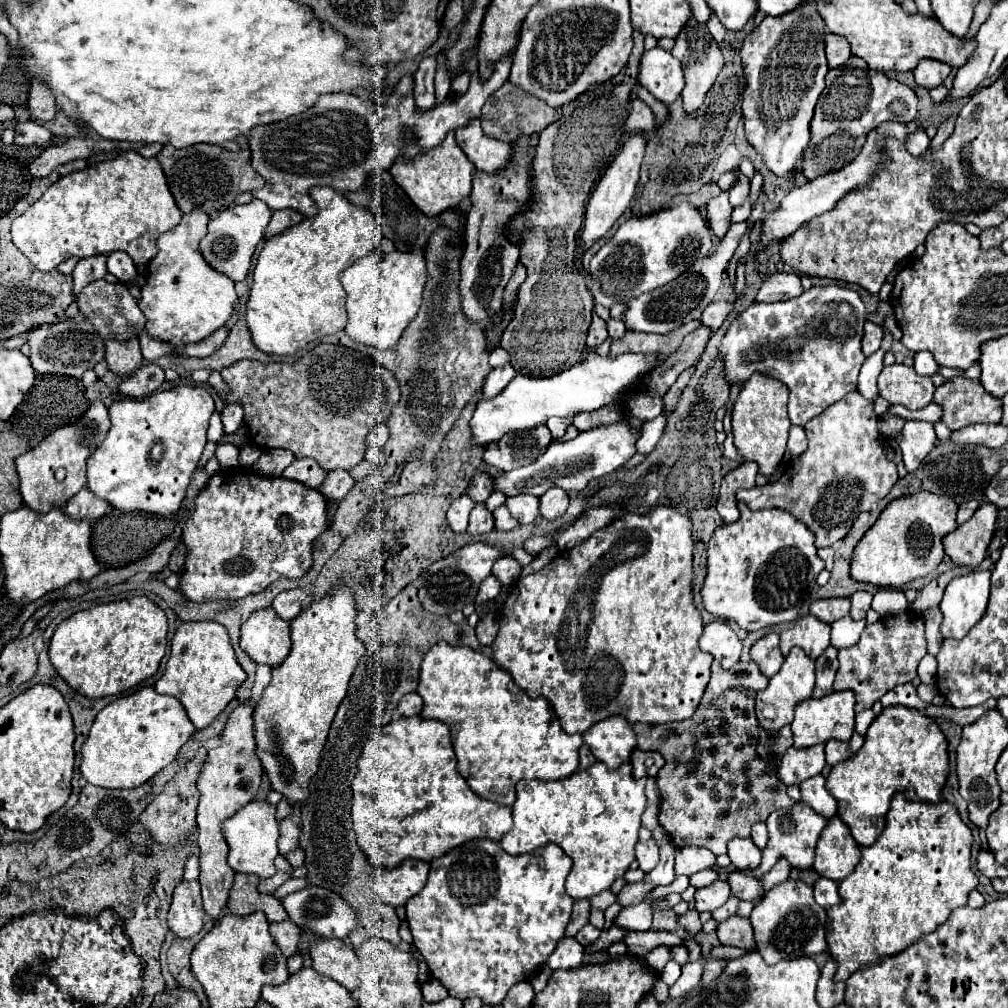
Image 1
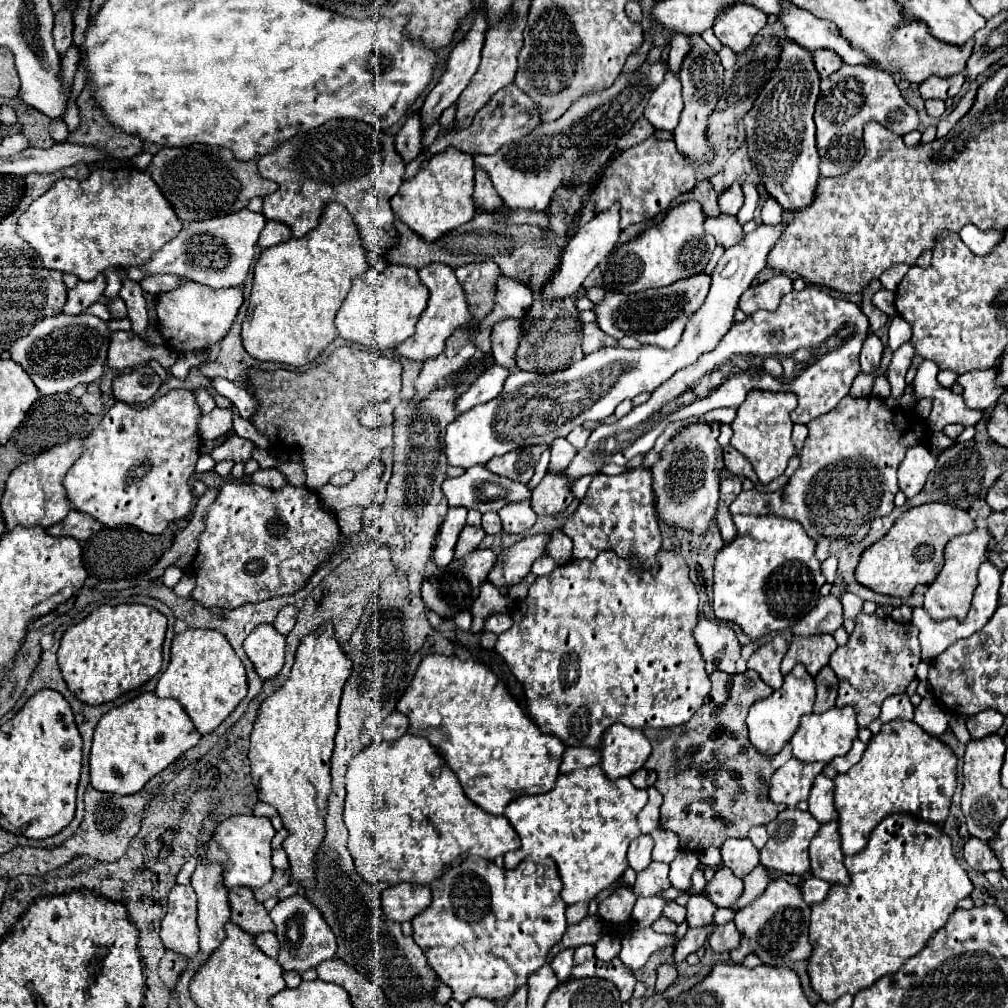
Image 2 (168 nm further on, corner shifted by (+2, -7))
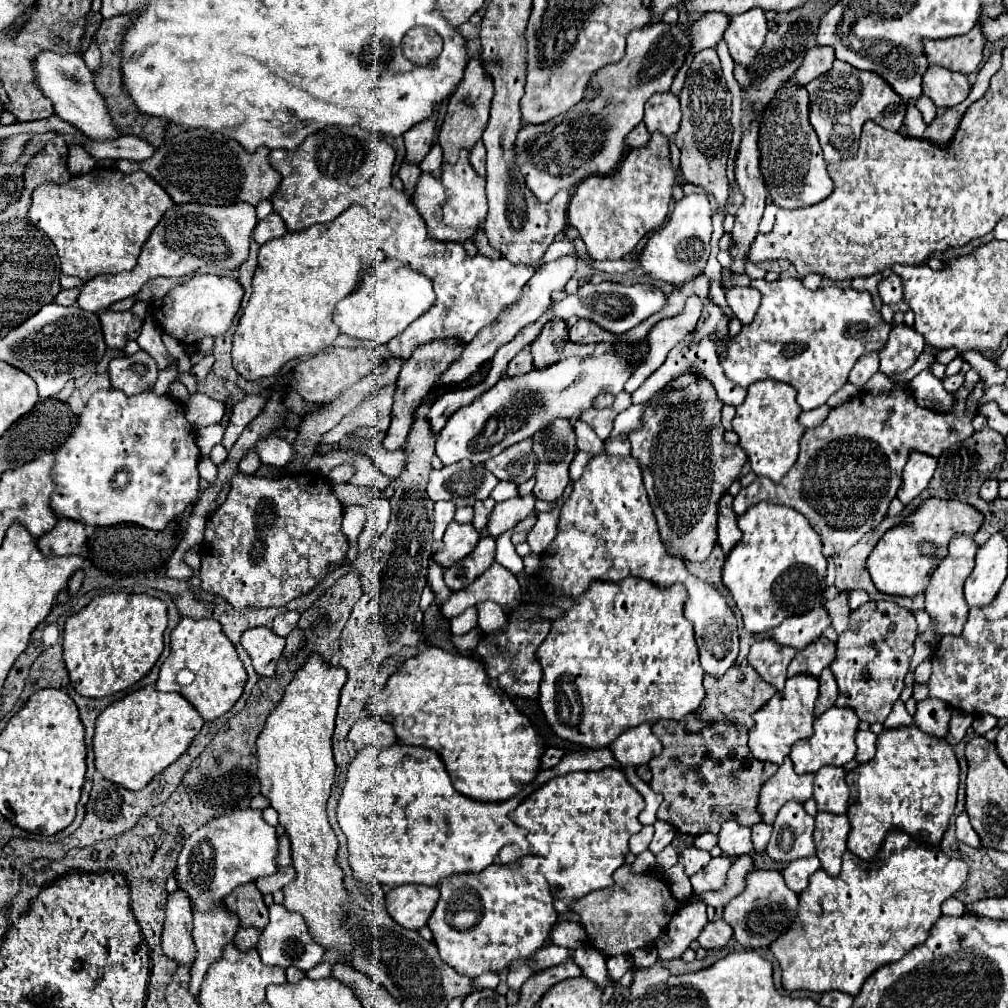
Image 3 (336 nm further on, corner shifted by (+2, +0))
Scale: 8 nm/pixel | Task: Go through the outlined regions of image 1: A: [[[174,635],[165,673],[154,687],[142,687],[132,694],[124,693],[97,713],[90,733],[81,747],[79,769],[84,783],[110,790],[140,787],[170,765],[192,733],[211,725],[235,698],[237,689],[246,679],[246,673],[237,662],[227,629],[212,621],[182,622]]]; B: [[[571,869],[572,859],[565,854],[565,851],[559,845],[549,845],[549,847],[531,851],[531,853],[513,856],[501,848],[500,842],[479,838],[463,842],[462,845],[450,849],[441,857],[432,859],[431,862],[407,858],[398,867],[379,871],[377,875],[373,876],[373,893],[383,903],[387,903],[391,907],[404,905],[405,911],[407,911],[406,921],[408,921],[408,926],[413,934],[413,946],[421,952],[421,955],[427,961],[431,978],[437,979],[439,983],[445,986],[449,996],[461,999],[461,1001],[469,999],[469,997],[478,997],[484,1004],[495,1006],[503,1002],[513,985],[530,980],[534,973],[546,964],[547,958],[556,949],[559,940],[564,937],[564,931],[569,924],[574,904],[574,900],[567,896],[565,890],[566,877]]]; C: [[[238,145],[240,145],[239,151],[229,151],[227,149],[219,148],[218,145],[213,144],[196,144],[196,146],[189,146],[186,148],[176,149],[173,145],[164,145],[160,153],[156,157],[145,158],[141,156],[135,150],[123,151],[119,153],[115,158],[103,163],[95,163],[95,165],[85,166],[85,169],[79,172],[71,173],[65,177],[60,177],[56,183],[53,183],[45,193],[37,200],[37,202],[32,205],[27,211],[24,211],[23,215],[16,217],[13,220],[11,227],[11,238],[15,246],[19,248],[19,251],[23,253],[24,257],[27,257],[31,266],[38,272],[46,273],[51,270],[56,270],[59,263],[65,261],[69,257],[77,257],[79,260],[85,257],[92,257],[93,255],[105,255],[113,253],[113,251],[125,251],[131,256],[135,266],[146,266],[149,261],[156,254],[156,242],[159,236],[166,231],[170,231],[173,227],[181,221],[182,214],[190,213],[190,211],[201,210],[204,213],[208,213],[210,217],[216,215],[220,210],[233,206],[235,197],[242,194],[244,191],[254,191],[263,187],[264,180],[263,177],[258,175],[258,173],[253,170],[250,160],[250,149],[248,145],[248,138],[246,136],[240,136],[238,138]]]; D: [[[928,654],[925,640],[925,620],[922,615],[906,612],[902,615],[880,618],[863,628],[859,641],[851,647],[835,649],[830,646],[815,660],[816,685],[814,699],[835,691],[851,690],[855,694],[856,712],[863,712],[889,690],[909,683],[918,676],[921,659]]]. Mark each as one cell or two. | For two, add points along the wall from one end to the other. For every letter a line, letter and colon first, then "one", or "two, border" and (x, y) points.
A: two, border (153, 688), (160, 694), (170, 694), (182, 706), (186, 716), (196, 729)
B: two, border (429, 862), (428, 873), (423, 886), (404, 905)
C: two, border (156, 157), (170, 193), (182, 213)
D: two, border (838, 649), (837, 658), (839, 664), (832, 685), (833, 689)

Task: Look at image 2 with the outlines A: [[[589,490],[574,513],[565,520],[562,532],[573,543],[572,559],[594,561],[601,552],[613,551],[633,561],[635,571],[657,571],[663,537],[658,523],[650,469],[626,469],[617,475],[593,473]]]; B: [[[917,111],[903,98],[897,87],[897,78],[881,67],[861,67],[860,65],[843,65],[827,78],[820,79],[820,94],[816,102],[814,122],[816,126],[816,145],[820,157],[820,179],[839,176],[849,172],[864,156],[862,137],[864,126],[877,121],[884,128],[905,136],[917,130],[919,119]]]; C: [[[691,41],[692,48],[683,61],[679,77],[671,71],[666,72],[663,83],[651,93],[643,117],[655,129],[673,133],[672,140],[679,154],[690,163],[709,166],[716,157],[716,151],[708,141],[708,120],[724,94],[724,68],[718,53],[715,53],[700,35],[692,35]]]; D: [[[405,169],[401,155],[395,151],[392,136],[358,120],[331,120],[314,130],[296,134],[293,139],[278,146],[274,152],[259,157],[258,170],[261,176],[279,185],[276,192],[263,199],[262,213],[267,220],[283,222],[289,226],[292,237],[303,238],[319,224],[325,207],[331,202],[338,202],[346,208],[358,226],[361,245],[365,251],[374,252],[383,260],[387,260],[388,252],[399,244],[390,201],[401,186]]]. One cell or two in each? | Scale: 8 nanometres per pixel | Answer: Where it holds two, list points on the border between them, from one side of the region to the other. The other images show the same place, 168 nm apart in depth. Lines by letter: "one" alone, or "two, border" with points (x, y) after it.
A: one
B: one
C: two, border (679, 77), (683, 108), (679, 121), (672, 132)
D: one

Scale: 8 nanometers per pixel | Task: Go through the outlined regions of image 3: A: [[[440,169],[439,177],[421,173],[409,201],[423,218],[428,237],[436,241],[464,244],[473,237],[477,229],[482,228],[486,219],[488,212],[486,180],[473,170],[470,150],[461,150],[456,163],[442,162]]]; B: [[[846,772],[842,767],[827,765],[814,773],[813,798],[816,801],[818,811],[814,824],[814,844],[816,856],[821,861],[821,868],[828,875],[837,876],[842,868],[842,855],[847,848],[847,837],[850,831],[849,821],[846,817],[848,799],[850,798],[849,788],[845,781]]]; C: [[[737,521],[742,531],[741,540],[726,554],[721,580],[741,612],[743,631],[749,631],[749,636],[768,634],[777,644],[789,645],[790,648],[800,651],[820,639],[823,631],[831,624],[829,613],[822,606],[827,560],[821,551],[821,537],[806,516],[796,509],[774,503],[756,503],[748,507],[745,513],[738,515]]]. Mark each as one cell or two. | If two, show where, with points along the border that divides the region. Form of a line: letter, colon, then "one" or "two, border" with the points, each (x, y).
A: one
B: two, border (818, 812), (826, 811), (834, 814), (845, 814)
C: two, border (821, 606), (817, 605), (799, 615), (785, 618), (768, 634)

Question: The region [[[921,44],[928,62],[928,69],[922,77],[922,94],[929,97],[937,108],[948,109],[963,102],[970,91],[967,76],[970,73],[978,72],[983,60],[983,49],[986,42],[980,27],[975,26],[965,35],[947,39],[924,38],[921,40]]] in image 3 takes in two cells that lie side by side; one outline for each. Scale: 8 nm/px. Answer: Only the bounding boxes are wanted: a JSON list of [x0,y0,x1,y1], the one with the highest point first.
[[921,26,986,76],[922,66,970,109]]

